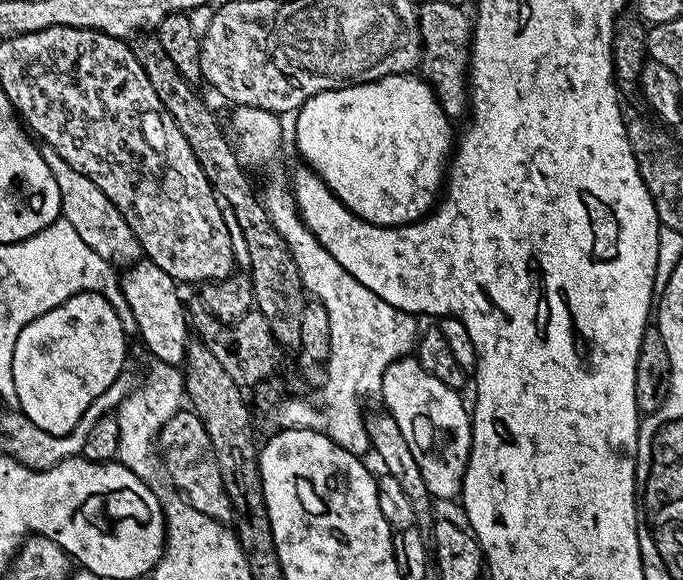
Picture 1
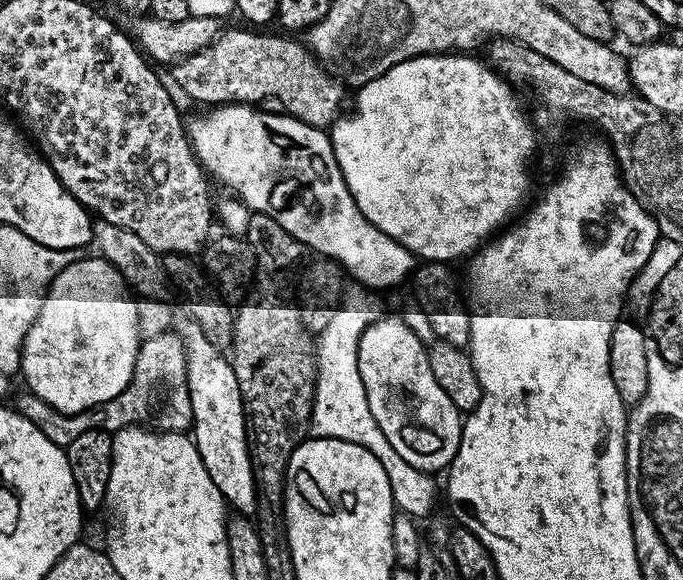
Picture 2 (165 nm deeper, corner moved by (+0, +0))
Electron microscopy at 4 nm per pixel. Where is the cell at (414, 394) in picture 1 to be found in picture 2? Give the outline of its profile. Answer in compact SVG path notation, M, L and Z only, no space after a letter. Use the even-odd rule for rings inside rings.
M404 318L384 319L374 320L360 339L360 373L366 398L370 402L370 414L374 414L374 422L378 422L390 446L394 446L394 450L398 450L398 454L402 454L410 466L423 472L439 473L439 468L440 471L447 469L452 463L460 445L462 413L456 409L454 402L450 402L450 398L446 398L446 390L442 390L434 379L434 370L430 370L428 357L429 345L419 340Z

